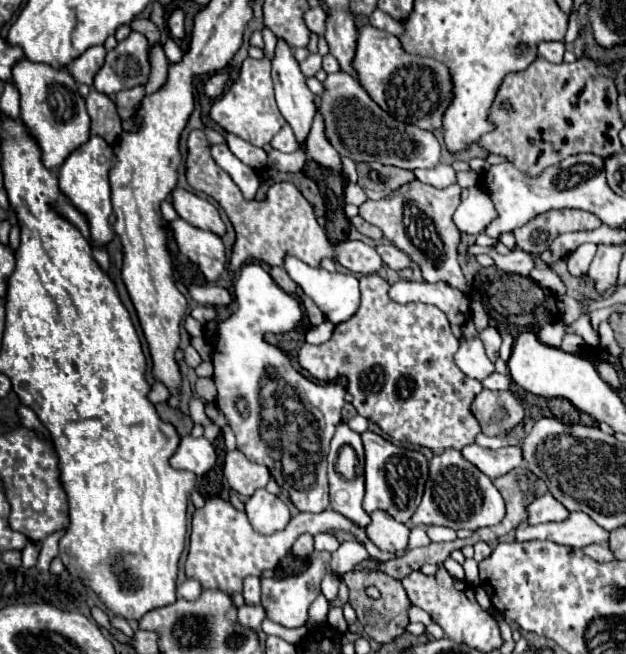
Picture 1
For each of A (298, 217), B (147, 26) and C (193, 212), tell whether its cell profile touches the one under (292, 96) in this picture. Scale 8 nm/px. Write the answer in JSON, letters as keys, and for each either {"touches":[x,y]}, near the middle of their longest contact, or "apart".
{"A":"apart","B":"apart","C":"apart"}

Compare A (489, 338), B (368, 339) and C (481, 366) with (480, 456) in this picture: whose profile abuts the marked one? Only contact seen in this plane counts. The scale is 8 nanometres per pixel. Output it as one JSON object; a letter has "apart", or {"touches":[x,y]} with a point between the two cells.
{"A":"apart","B":{"touches":[466,445]},"C":"apart"}

